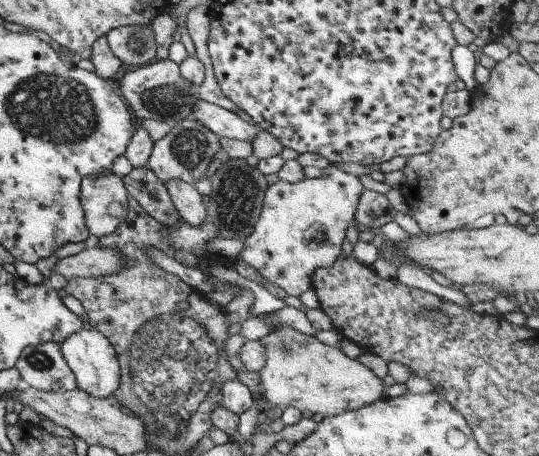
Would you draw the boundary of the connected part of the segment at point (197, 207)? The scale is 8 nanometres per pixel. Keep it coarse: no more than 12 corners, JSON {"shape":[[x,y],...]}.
{"shape":[[178,179],[163,185],[182,222],[206,221],[204,198]]}

